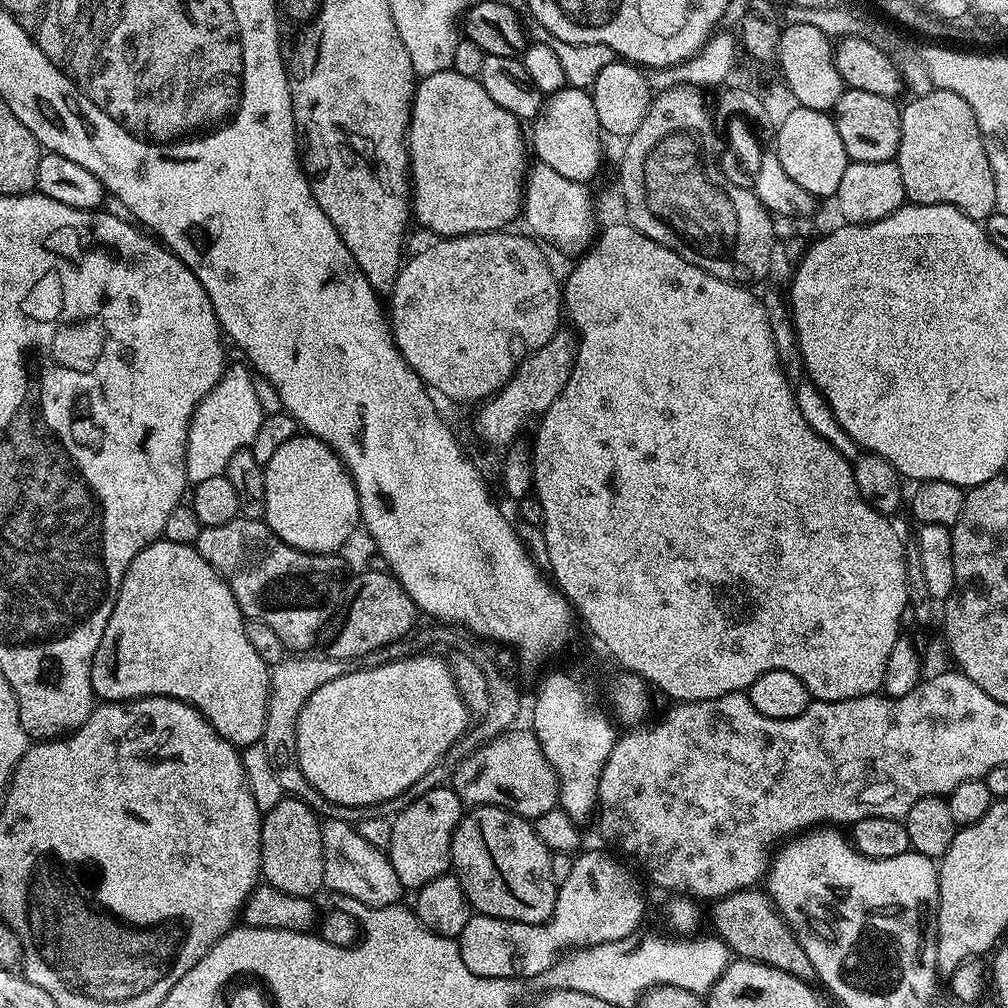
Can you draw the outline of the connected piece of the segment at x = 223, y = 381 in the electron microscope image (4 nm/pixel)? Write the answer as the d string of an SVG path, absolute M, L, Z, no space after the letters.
M229 363L220 375L220 380L204 395L194 410L186 446L189 485L206 482L206 478L223 476L226 462L230 462L231 455L251 446L254 434L258 434L258 426L264 420L266 409L260 405L260 396L256 393L255 382L252 381L253 373L243 363L240 364Z

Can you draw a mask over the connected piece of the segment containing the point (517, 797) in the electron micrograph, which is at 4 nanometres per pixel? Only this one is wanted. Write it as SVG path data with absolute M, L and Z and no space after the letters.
M531 729L510 730L488 741L458 766L453 785L468 806L494 805L535 820L559 803L559 784Z

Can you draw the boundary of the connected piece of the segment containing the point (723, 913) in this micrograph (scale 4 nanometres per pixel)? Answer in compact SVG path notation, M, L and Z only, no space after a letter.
M751 888L732 892L713 903L712 920L715 933L741 959L786 970L786 974L794 974L794 978L799 980L815 981L817 974L814 962L810 962L810 954L802 950L792 928L780 917L771 899L763 891L756 891Z

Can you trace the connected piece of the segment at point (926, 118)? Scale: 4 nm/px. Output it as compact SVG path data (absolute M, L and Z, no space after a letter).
M932 88L925 96L903 105L900 114L900 145L896 151L896 165L902 174L904 195L914 204L945 204L965 212L971 220L982 222L991 212L997 211L994 174L983 149L982 134L975 122L969 102L949 90Z

